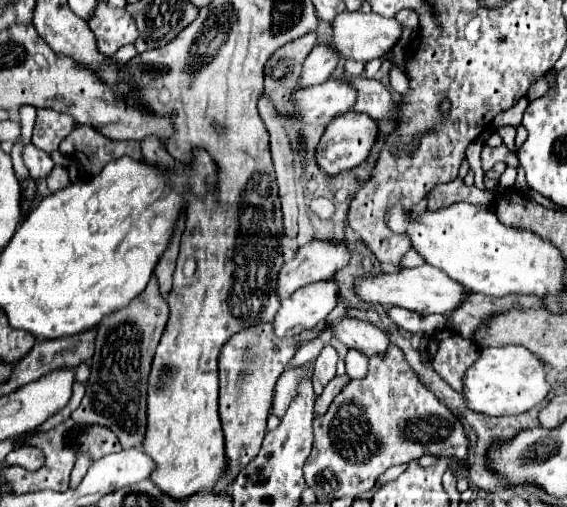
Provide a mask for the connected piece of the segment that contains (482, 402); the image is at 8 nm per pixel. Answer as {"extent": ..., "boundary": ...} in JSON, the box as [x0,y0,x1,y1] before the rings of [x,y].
{"extent":[463,345,551,417],"boundary":[[[519,345],[481,349],[481,357],[467,369],[463,375],[463,397],[471,411],[483,413],[489,417],[519,415],[533,405],[539,405],[551,391],[549,381],[545,379],[545,365],[535,359],[531,351]]]}

